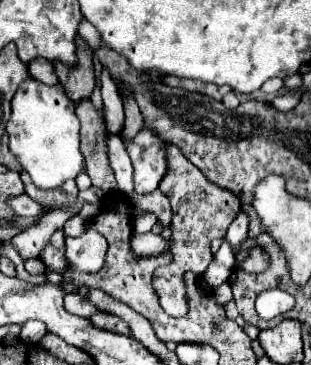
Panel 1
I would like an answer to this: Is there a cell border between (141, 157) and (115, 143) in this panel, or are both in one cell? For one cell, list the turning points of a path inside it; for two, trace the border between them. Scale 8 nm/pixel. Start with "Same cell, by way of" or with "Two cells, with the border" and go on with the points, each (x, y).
Two cells, with the border (125, 142), (126, 149), (128, 150), (128, 155), (130, 156), (133, 165), (134, 192)

